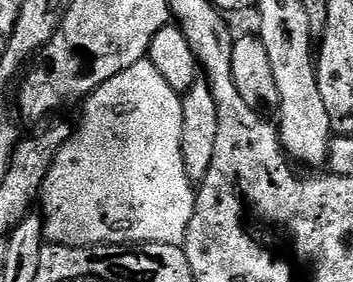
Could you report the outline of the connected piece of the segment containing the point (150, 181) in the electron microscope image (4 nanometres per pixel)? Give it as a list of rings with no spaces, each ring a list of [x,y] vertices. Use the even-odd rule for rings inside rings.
[[[144,58],[138,60],[133,66],[129,66],[129,70],[121,70],[121,74],[109,78],[109,82],[96,88],[90,96],[86,97],[83,106],[83,121],[80,122],[79,128],[77,124],[71,139],[61,146],[41,189],[41,201],[43,200],[41,219],[44,237],[50,243],[64,244],[74,248],[87,248],[90,244],[179,244],[191,217],[191,204],[189,192],[187,196],[187,184],[183,181],[183,175],[185,175],[183,159],[179,155],[177,121],[180,105],[177,103],[177,93],[167,85],[165,78],[161,78],[161,74],[157,74],[151,61]]]

